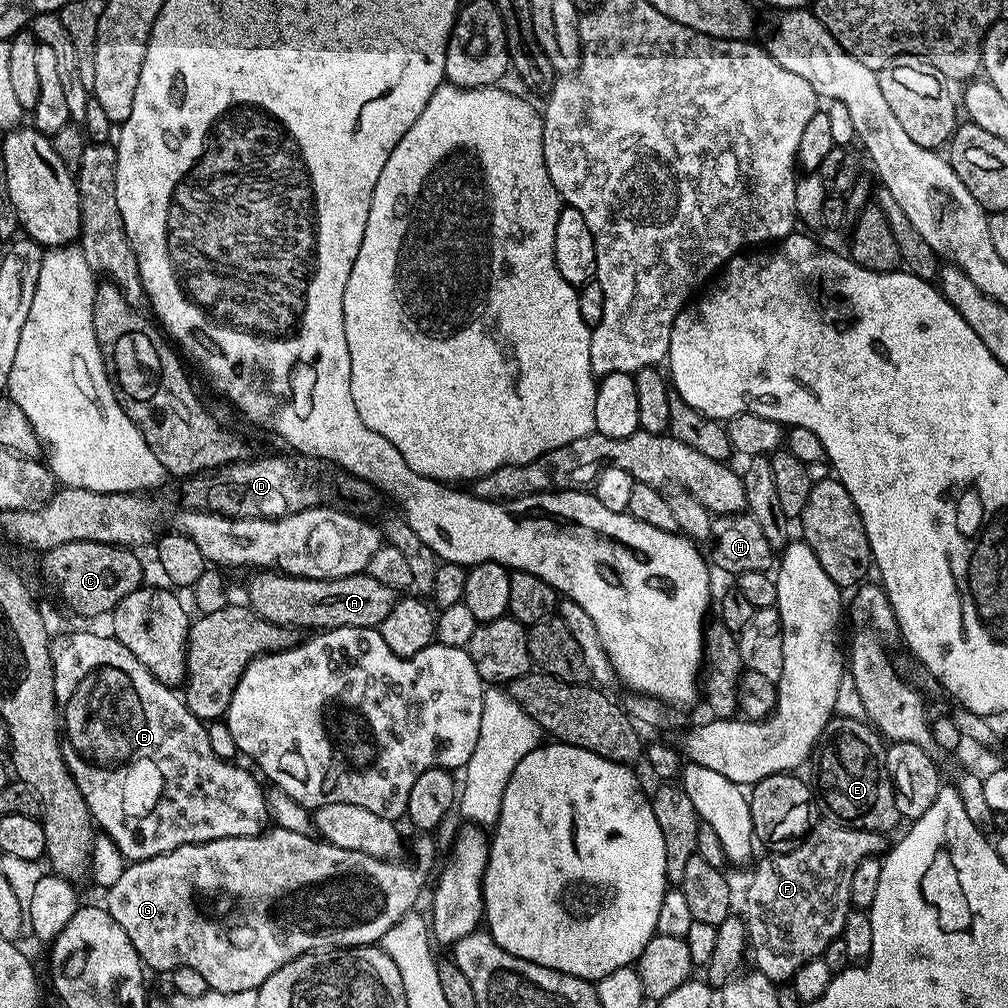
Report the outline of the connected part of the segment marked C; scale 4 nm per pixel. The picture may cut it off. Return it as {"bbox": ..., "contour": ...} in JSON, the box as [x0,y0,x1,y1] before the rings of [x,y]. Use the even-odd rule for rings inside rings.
{"bbox":[43,542,145,616],"contour":[[[66,542],[43,553],[44,576],[64,599],[68,608],[80,616],[110,614],[126,598],[145,583],[144,564],[131,548],[119,548],[102,542]]]}

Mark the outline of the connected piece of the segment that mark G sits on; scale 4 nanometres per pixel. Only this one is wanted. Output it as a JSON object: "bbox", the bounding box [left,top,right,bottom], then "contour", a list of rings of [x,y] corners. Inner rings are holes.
{"bbox":[106,826,424,992],"contour":[[[272,826],[253,836],[222,838],[201,844],[184,844],[181,848],[163,852],[154,858],[129,863],[128,869],[125,872],[123,869],[117,875],[115,882],[107,885],[106,907],[108,913],[114,918],[114,922],[118,922],[122,930],[126,930],[126,938],[130,938],[134,950],[149,969],[157,968],[158,971],[168,974],[172,969],[183,966],[190,970],[198,970],[198,974],[206,978],[209,989],[216,992],[250,991],[259,989],[260,984],[266,982],[270,974],[274,974],[274,970],[298,958],[303,952],[329,948],[358,948],[372,946],[379,942],[386,934],[386,930],[390,930],[390,926],[394,926],[397,921],[415,909],[412,907],[415,906],[416,899],[419,898],[420,891],[424,888],[423,870],[400,863],[396,860],[379,860],[358,850],[344,850],[342,846],[327,844],[315,835],[296,834],[294,830]]]}

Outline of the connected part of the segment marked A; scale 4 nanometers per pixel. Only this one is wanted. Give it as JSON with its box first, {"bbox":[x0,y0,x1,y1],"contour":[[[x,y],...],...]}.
{"bbox":[248,570,398,630],"contour":[[[260,570],[255,573],[256,577],[248,584],[248,600],[252,611],[258,613],[262,618],[266,618],[266,622],[274,622],[283,628],[295,628],[303,630],[303,628],[312,628],[308,630],[327,630],[329,628],[374,628],[379,629],[382,618],[386,618],[386,614],[390,614],[390,610],[394,608],[398,599],[397,589],[391,588],[383,582],[378,582],[378,578],[370,578],[367,574],[358,576],[347,576],[346,578],[334,578],[333,580],[304,580],[301,576],[290,576],[279,570]]]}

